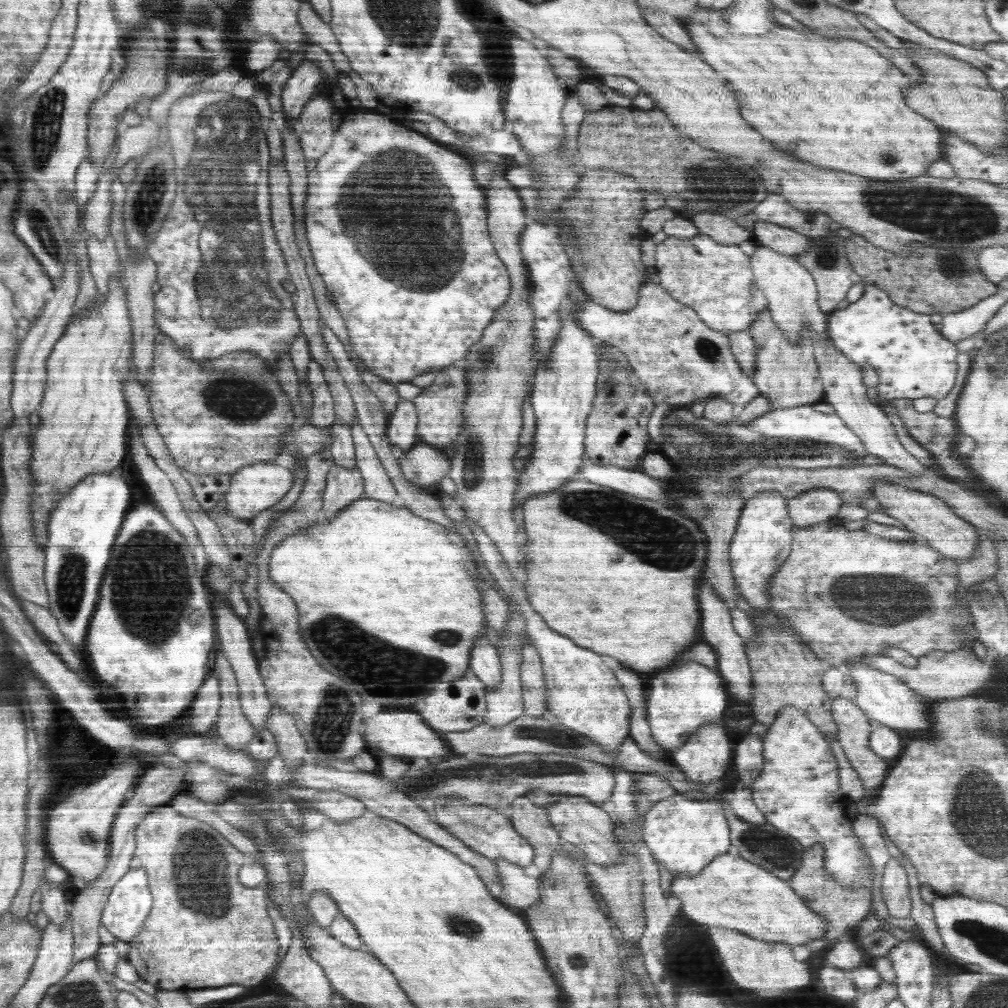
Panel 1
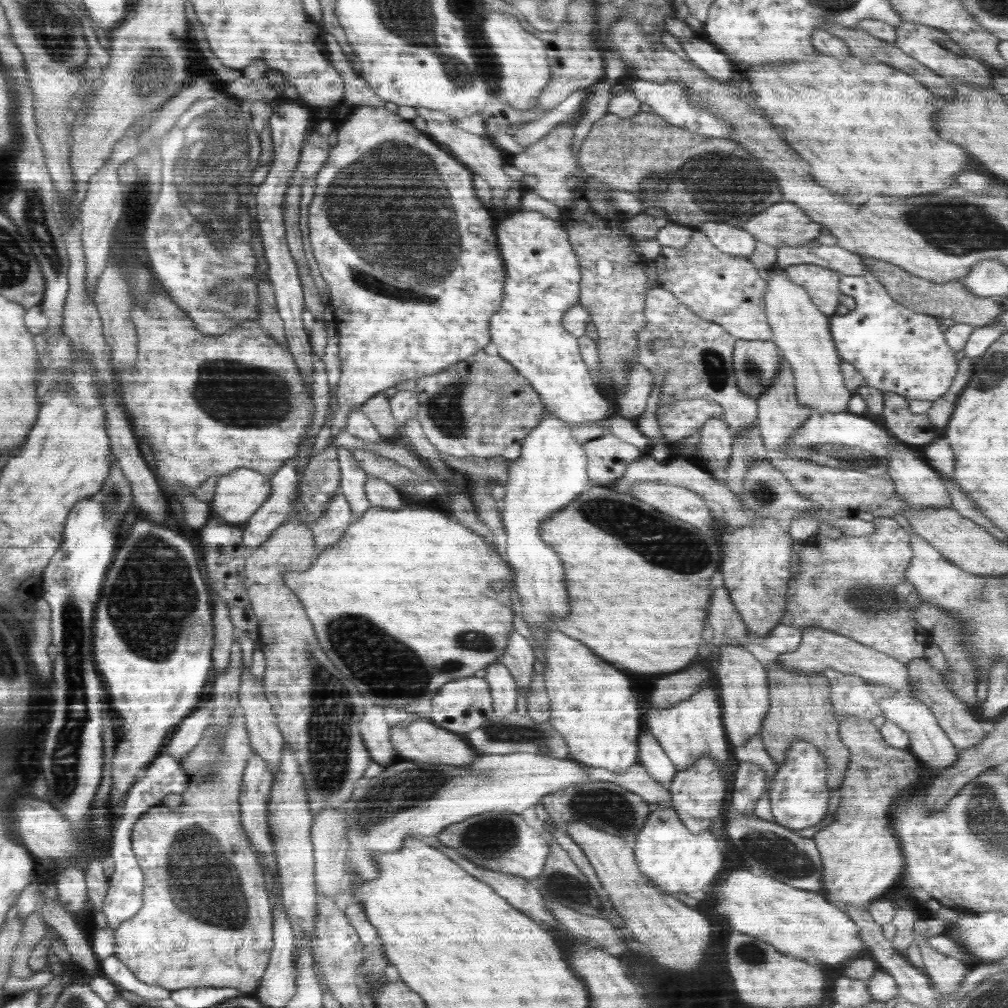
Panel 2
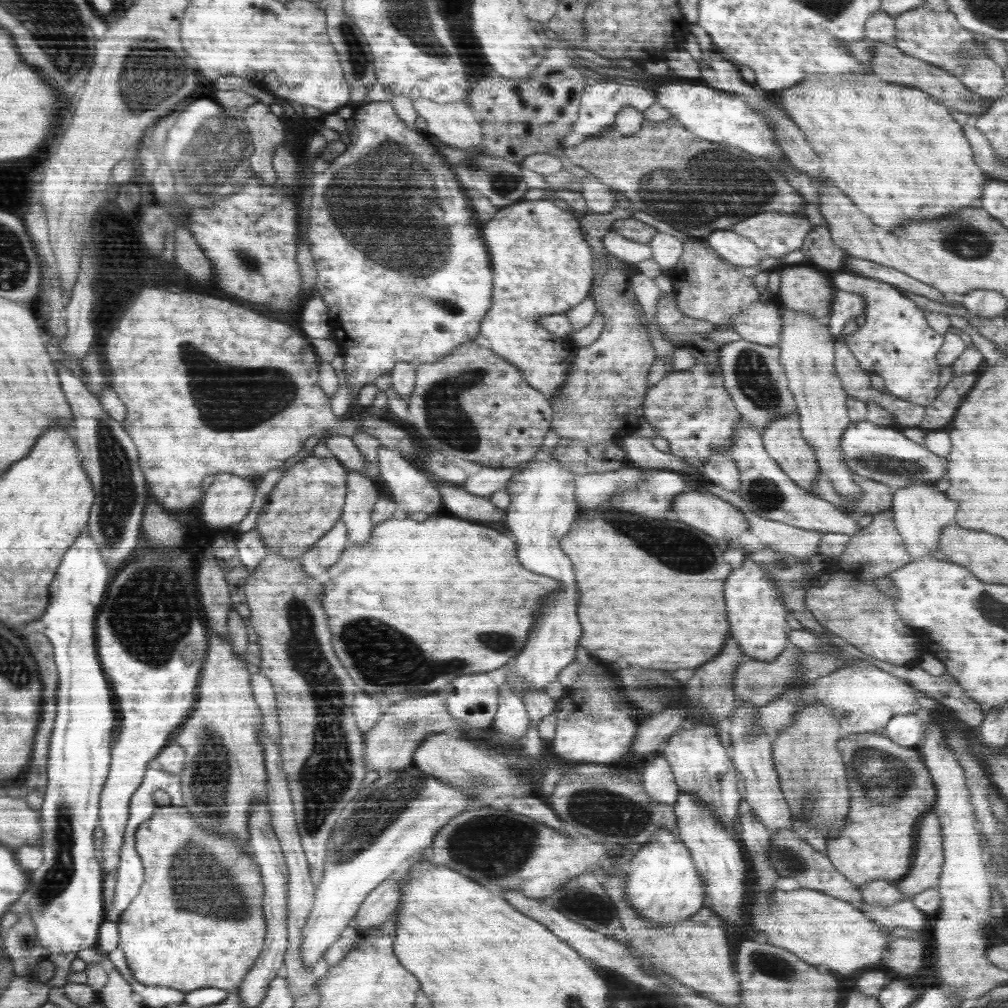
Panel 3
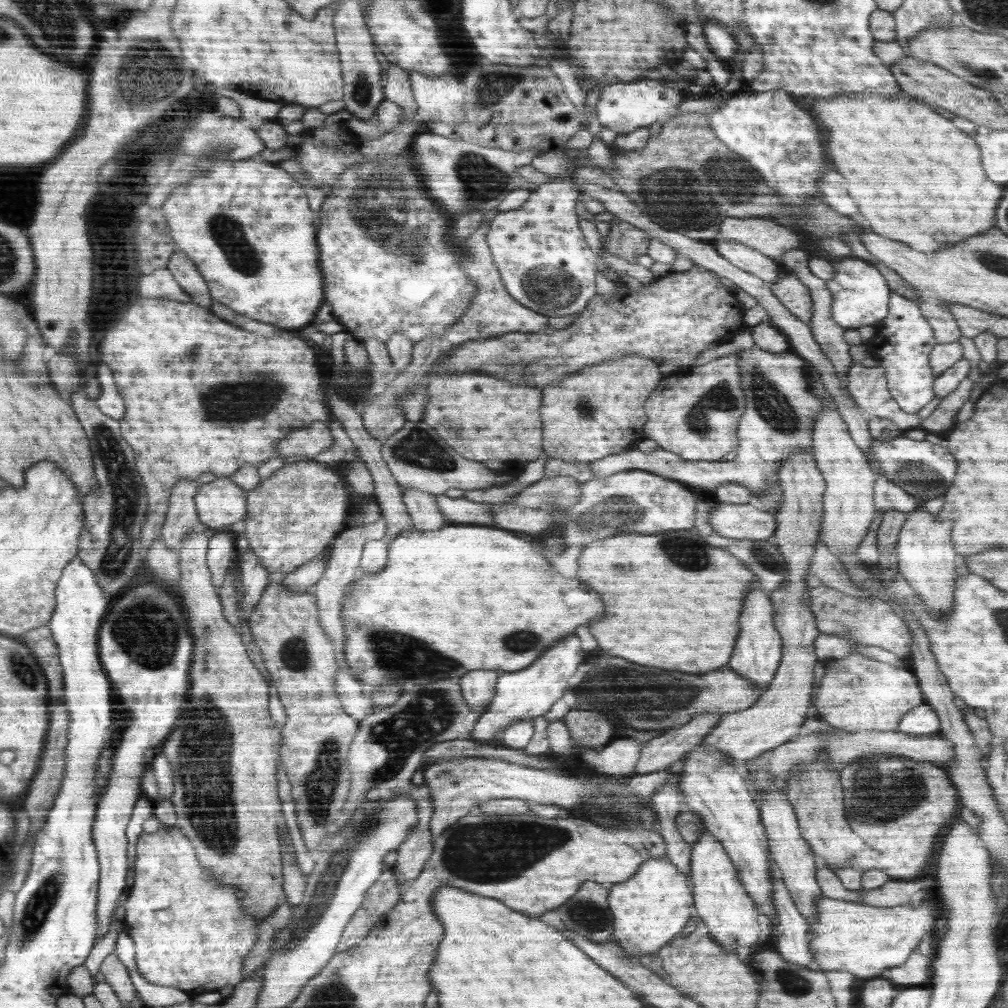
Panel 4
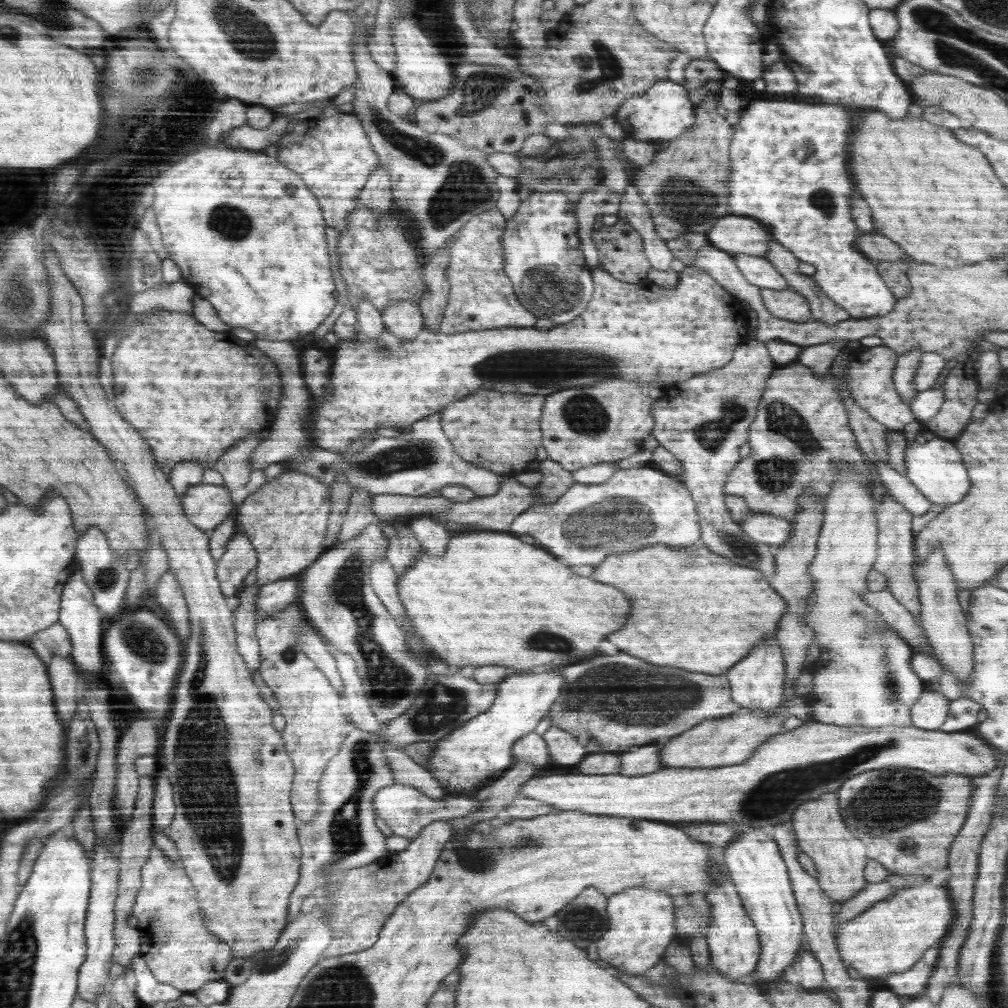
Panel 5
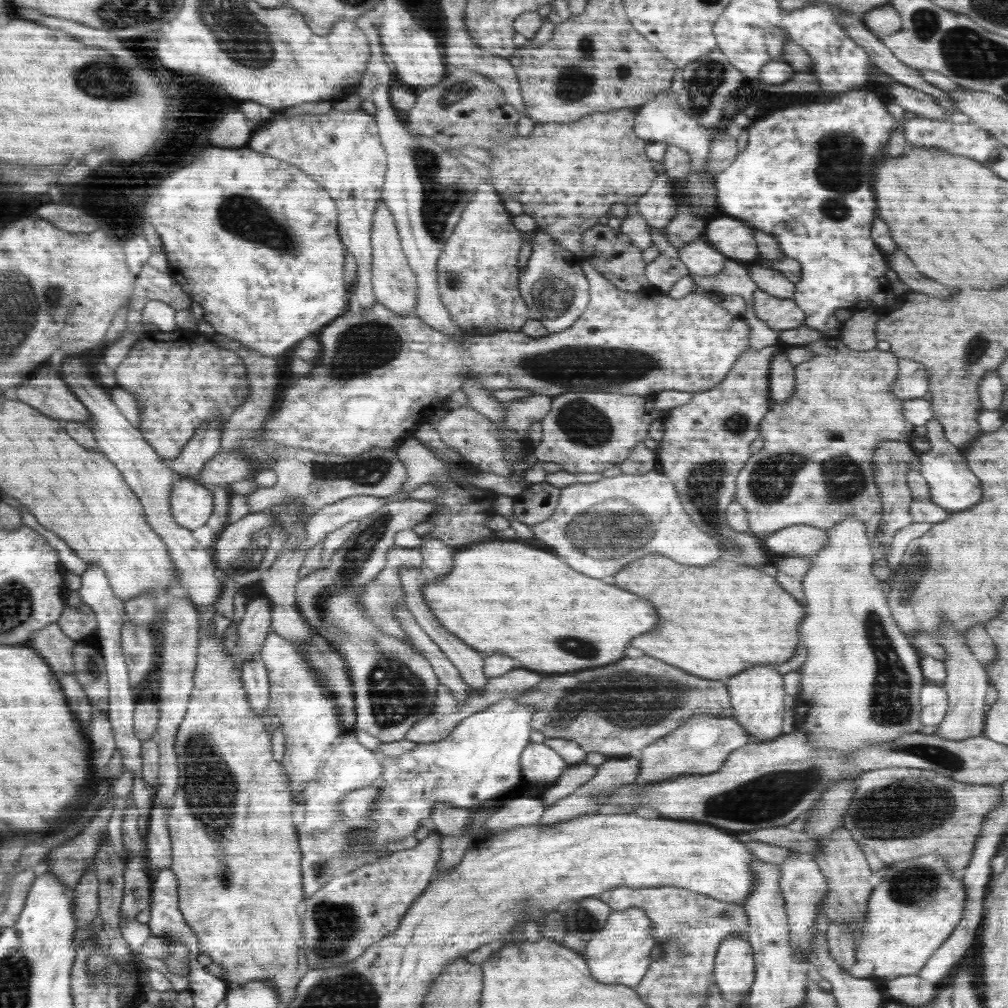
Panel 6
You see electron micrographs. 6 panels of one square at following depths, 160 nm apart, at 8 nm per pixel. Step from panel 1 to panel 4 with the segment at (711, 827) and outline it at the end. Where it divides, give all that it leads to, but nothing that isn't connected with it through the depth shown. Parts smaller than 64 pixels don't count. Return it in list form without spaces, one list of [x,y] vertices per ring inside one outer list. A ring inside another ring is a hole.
[[[656,857],[648,860],[641,866],[641,872],[629,881],[612,884],[608,902],[613,912],[614,932],[612,941],[616,941],[629,955],[640,957],[650,953],[656,953],[673,940],[674,936],[688,924],[690,920],[690,908],[692,908],[692,888],[690,881],[678,867],[669,861],[668,857]]]

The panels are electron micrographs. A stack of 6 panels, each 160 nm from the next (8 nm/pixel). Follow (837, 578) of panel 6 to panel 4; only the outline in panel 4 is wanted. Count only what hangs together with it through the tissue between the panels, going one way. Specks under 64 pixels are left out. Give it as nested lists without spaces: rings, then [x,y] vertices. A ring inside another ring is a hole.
[[[824,402],[813,422],[812,450],[816,466],[825,480],[820,540],[829,546],[836,557],[844,552],[854,556],[876,513],[873,497],[876,476],[869,467],[863,450],[856,446],[849,435],[841,414]],[[851,652],[846,658],[831,660],[827,665],[826,674],[819,680],[822,686],[814,693],[812,699],[815,714],[836,729],[852,733],[870,730],[896,731],[906,712],[925,703],[919,682],[911,669],[894,667],[868,658],[860,652]]]

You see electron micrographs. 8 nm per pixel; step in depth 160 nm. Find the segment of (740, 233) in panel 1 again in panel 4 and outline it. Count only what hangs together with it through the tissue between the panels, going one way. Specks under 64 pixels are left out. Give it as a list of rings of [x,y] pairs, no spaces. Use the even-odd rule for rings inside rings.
[[[724,239],[714,241],[716,251],[736,268],[749,272],[769,284],[780,279],[778,262],[743,244]]]

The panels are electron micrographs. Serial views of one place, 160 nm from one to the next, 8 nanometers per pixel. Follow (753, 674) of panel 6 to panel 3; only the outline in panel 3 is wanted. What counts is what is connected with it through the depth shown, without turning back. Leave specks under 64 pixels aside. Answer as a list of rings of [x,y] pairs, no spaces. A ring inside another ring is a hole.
[[[748,552],[748,557],[743,558],[740,568],[730,573],[725,584],[723,592],[726,596],[730,635],[745,656],[756,662],[774,662],[780,654],[789,652],[787,610],[782,604],[782,598],[778,596],[780,589],[765,568],[759,567]]]

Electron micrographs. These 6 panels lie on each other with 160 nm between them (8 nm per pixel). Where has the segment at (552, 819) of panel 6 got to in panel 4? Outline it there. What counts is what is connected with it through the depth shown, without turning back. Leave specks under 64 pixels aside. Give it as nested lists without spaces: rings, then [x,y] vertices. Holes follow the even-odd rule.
[[[718,711],[698,713],[688,724],[650,740],[642,749],[633,774],[662,771],[680,761],[688,751],[702,744],[704,736],[716,727],[722,715]]]

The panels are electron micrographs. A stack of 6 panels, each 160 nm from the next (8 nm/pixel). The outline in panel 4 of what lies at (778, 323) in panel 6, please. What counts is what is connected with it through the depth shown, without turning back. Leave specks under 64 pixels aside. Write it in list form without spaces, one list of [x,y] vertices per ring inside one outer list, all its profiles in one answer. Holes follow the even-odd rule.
[[[788,273],[770,285],[771,293],[796,318],[808,324],[813,313],[813,300],[809,288],[796,275]]]

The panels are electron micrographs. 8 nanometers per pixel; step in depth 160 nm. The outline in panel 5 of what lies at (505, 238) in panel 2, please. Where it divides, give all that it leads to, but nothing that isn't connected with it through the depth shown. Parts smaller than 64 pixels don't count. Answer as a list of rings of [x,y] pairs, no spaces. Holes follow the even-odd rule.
[[[562,192],[532,193],[520,203],[517,212],[510,218],[510,230],[506,230],[506,254],[510,254],[510,278],[518,286],[518,302],[522,302],[538,319],[548,319],[556,325],[566,324],[580,317],[596,291],[593,276],[580,252],[578,224],[570,201]]]

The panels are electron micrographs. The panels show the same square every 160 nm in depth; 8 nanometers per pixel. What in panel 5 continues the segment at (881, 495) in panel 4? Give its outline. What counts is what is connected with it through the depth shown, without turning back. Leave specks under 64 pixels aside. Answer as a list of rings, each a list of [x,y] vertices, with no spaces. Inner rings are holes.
[[[884,459],[875,462],[879,480],[896,502],[899,502],[914,517],[922,516],[931,509],[933,505],[902,473],[890,466]]]

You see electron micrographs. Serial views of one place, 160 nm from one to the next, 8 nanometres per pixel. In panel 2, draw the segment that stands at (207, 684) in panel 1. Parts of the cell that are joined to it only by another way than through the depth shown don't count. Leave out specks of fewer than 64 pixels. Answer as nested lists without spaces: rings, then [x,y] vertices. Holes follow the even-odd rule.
[[[209,696],[204,700],[203,705],[194,710],[194,714],[190,714],[190,718],[186,717],[182,721],[182,726],[178,726],[178,732],[174,734],[172,742],[166,746],[166,753],[178,762],[182,762],[188,752],[200,742],[200,738],[204,736],[204,730],[213,718],[213,697]]]

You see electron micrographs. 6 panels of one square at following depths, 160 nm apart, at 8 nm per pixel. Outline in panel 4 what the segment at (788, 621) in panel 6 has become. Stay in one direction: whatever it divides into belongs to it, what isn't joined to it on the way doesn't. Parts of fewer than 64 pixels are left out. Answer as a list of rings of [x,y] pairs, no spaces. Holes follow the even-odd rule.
[[[696,529],[690,530],[673,530],[674,534],[617,534],[604,540],[596,540],[586,546],[578,555],[578,578],[582,582],[586,582],[588,586],[594,586],[594,590],[602,590],[602,598],[606,598],[606,606],[610,606],[610,610],[606,610],[606,618],[602,618],[602,622],[594,622],[594,626],[588,626],[592,636],[598,642],[598,652],[602,655],[612,655],[614,657],[626,658],[638,664],[646,664],[646,666],[656,666],[656,668],[664,668],[664,670],[680,670],[682,673],[688,674],[704,674],[712,670],[725,667],[732,658],[732,648],[734,648],[734,640],[738,636],[738,614],[740,614],[740,606],[742,606],[742,598],[744,592],[748,590],[750,584],[757,586],[757,578],[754,573],[745,567],[735,556],[732,556],[727,550],[720,547],[710,546],[702,535],[696,532]]]

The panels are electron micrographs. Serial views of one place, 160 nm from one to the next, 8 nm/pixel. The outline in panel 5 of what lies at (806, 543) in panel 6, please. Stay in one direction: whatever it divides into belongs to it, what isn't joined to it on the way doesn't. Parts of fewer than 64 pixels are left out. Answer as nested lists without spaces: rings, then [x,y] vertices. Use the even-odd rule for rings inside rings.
[[[752,512],[739,525],[752,540],[774,547],[789,541],[792,528],[789,520],[771,514]]]

